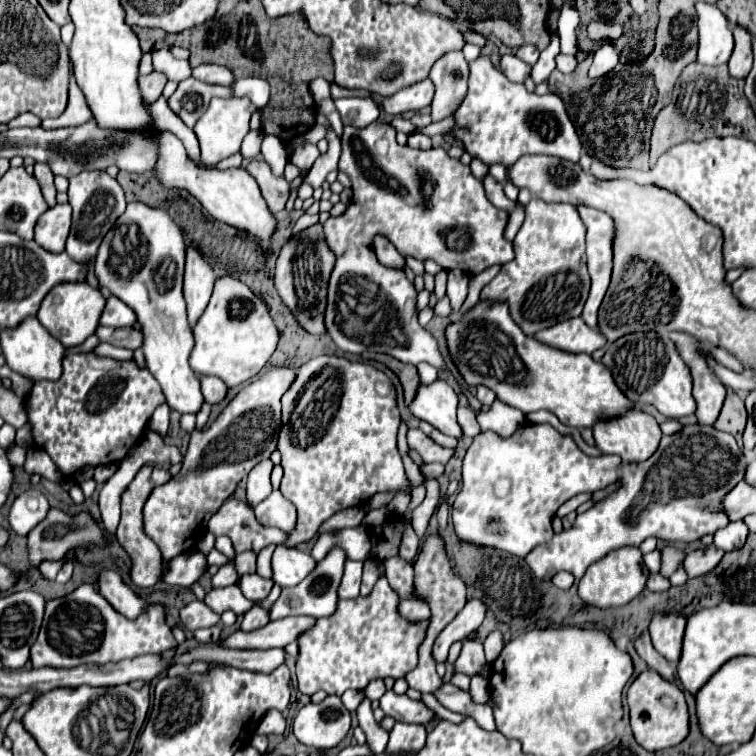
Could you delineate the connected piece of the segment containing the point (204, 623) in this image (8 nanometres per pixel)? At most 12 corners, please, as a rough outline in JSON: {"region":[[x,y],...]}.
{"region":[[197,599],[179,609],[189,631],[219,623],[219,615]]}

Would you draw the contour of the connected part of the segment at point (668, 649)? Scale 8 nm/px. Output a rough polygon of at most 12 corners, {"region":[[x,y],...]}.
{"region":[[653,613],[653,647],[669,661],[679,661],[685,617]]}

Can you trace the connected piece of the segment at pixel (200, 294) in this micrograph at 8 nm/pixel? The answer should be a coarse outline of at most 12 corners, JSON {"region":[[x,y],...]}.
{"region":[[187,245],[183,295],[189,325],[207,307],[215,273],[203,255]]}

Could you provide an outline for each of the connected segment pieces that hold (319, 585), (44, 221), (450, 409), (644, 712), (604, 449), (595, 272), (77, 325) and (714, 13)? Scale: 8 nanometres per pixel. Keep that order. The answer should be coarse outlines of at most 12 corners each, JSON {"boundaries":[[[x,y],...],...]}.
{"boundaries":[[[341,547],[281,591],[271,619],[329,617],[347,561]],[[69,203],[47,209],[35,241],[61,253],[72,224]],[[445,381],[419,383],[409,411],[461,437],[457,395]],[[653,669],[627,691],[643,749],[679,745],[689,733],[681,689]],[[631,407],[595,421],[601,453],[645,461],[661,441],[649,413]],[[581,207],[591,291],[581,319],[597,329],[613,265],[613,219]],[[79,281],[55,285],[37,319],[65,347],[95,333],[105,297]],[[709,3],[695,9],[697,61],[723,65],[733,53],[733,31]]]}

